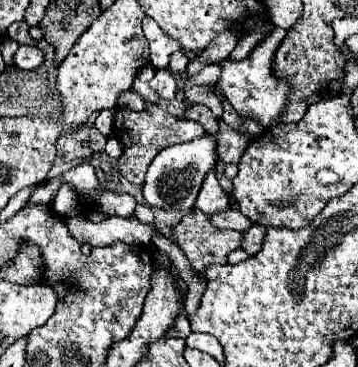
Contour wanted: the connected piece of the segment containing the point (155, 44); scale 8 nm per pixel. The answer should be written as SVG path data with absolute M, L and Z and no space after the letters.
M144 18L144 36L150 44L150 64L154 68L168 68L168 58L172 52L180 50L180 44L168 36L164 36L164 32L160 30L160 26L152 20L152 18Z

